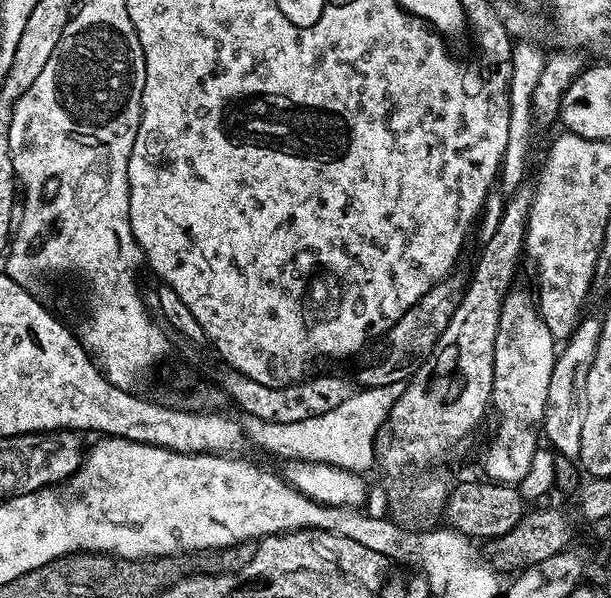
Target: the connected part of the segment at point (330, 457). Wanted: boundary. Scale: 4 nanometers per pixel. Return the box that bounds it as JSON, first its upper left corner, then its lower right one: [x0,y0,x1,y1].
[243,385,398,475]

